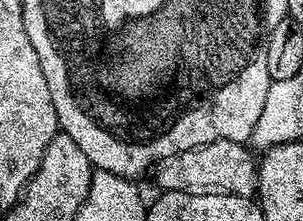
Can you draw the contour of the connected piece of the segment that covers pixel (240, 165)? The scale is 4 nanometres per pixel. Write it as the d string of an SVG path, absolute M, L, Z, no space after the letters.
M216 140L204 144L202 148L192 148L180 152L178 156L168 156L155 168L158 189L187 194L231 194L252 197L257 191L258 161L255 156L253 160L247 149L245 144Z

